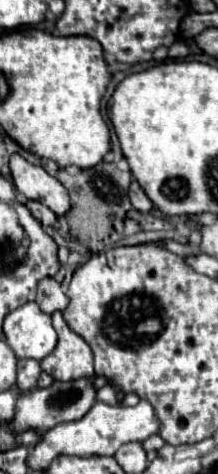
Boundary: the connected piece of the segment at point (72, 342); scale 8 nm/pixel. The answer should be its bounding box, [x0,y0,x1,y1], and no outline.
[41,311,93,381]

